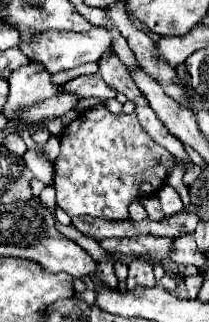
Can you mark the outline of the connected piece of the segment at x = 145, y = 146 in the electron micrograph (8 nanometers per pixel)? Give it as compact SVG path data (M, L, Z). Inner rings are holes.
M97 105L83 111L69 127L63 129L61 155L55 163L57 207L61 207L69 217L91 215L99 219L129 219L129 205L143 195L157 193L173 165L175 159L143 133L135 115L115 115L107 107Z

